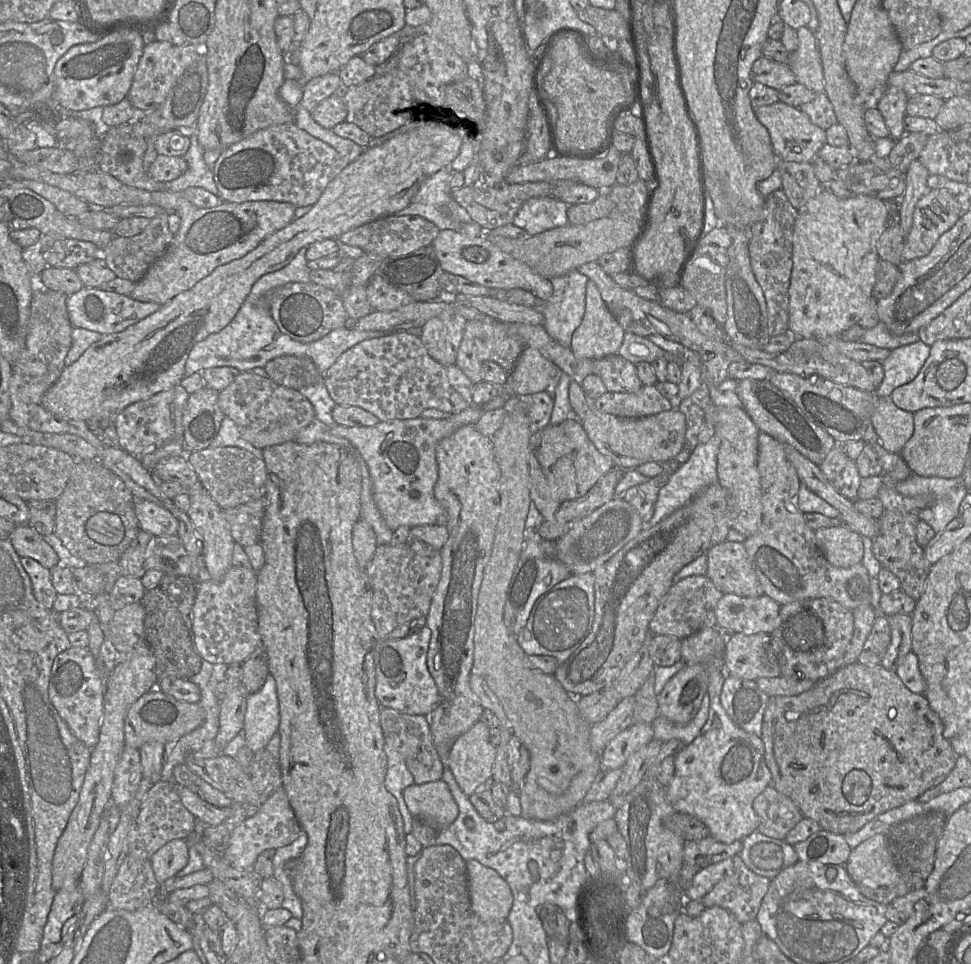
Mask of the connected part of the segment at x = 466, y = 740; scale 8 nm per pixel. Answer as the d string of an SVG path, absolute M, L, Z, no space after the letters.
M480 719L454 742L446 766L452 772L463 793L471 796L482 787L491 785L495 756L496 746L490 741L490 730Z

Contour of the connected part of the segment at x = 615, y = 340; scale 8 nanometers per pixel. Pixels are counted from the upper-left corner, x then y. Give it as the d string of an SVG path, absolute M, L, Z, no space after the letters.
M591 280L586 285L585 312L581 324L573 332L570 349L577 358L597 360L618 353L625 331L608 310L601 294Z

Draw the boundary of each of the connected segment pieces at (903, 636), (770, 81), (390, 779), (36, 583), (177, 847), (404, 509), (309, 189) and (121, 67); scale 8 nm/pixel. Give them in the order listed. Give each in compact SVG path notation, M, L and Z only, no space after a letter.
M894 614L887 617L891 628L891 642L881 665L893 669L912 651L912 617L905 614Z
M764 56L757 58L751 68L753 82L780 90L795 82L795 77L784 62L775 62Z
M385 744L387 772L385 777L386 790L397 800L403 818L405 834L411 834L414 817L411 815L403 798L404 789L414 784L414 778L408 770L403 756Z
M21 557L21 564L29 575L36 600L47 610L53 609L57 592L52 583L52 570L29 557Z
M175 839L168 842L150 860L157 882L163 884L187 865L189 860L187 840Z
M470 406L444 419L419 416L413 419L395 419L375 426L331 426L331 433L345 438L356 449L367 465L374 502L386 525L392 531L400 526L415 527L431 523L447 524L447 513L435 499L434 487L438 480L436 460L437 443L466 425L476 425L484 410Z
M290 122L258 130L222 150L213 166L213 176L219 194L226 202L278 201L291 203L297 208L315 204L327 185L348 164L332 146Z
M123 29L96 42L72 46L54 69L54 96L61 109L86 110L119 103L127 97L136 66L148 39L139 32Z

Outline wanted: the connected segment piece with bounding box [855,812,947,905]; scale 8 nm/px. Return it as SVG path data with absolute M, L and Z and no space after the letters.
M929 812L892 826L886 835L893 846L893 856L899 872L898 882L878 888L855 883L859 892L870 900L888 905L897 897L923 888L933 870L937 843L942 836L946 819L947 816L942 812Z

